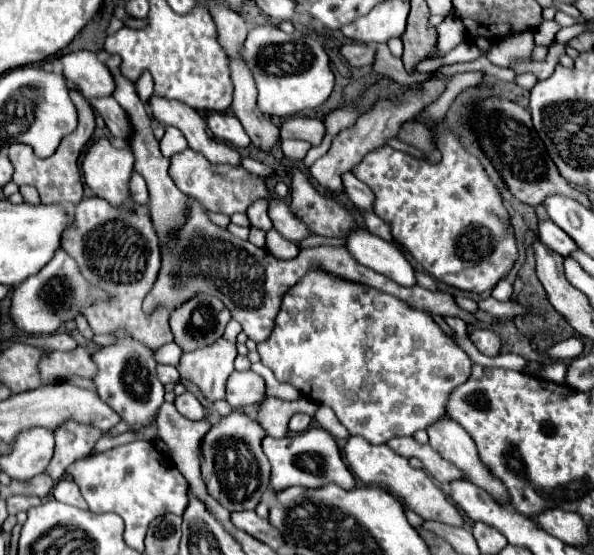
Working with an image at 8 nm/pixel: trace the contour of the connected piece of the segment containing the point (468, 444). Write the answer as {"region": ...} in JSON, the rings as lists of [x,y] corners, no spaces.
{"region":[[[443,417],[431,423],[427,429],[429,445],[445,459],[455,463],[461,471],[467,473],[469,481],[485,489],[489,495],[493,495],[501,505],[509,505],[509,493],[505,491],[505,485],[489,475],[485,465],[481,463],[477,455],[477,447],[469,433],[453,419]]]}

